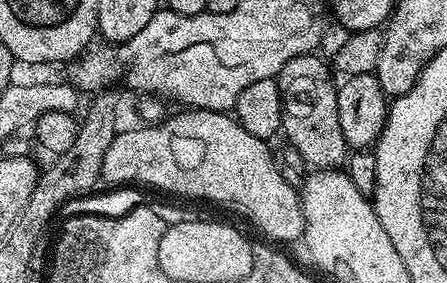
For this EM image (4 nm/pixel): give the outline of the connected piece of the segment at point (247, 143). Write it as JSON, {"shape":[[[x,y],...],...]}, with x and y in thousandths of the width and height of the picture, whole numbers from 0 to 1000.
{"shape":[[[436,382],[405,385],[405,403],[394,403],[369,413],[365,428],[347,438],[313,438],[306,459],[277,459],[271,456],[262,470],[246,523],[239,523],[235,562],[228,565],[224,625],[237,647],[244,643],[251,657],[277,657],[284,643],[306,643],[313,657],[342,657],[349,671],[369,671],[376,686],[405,686],[412,700],[430,700],[421,707],[447,707],[438,700],[459,700],[465,714],[494,714],[501,728],[512,728],[519,742],[530,742],[537,756],[548,756],[586,823],[593,845],[606,848],[617,862],[635,862],[631,855],[653,855],[660,848],[678,845],[680,837],[680,753],[671,731],[671,693],[660,654],[644,647],[633,629],[633,608],[622,583],[620,562],[609,551],[609,530],[597,498],[586,488],[570,488],[559,481],[559,466],[550,466],[550,452],[541,452],[541,438],[530,431],[517,399],[494,396],[488,389],[443,389]]]}

